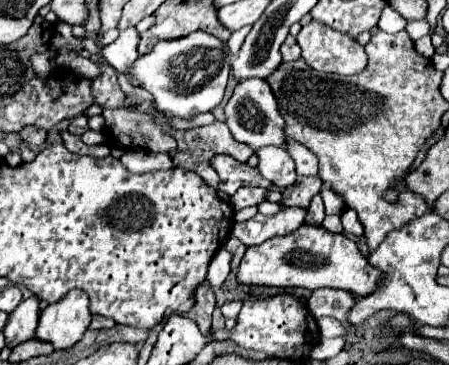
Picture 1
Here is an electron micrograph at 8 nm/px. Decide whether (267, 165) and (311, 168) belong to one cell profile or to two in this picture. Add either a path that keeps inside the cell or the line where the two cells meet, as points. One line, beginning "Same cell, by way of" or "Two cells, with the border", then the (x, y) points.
Two cells, with the border (283, 147), (287, 151), (287, 156), (291, 158), (291, 160), (293, 160), (293, 162), (295, 163), (295, 168), (299, 176)

